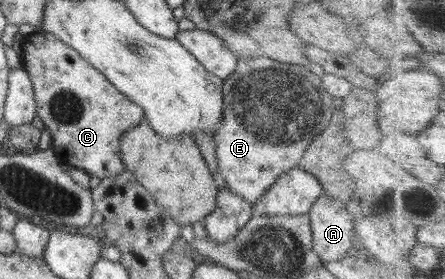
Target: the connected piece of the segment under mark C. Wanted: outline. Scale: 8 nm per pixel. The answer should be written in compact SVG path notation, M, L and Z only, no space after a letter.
M41 30L23 35L22 66L29 73L32 80L35 102L37 103L36 116L44 122L44 126L50 130L52 136L51 149L55 156L59 157L64 166L81 168L91 177L115 178L127 171L123 159L121 159L121 136L135 124L145 119L143 109L135 104L127 96L123 95L99 69L87 63L83 57L71 45L63 42L55 36L48 36Z

